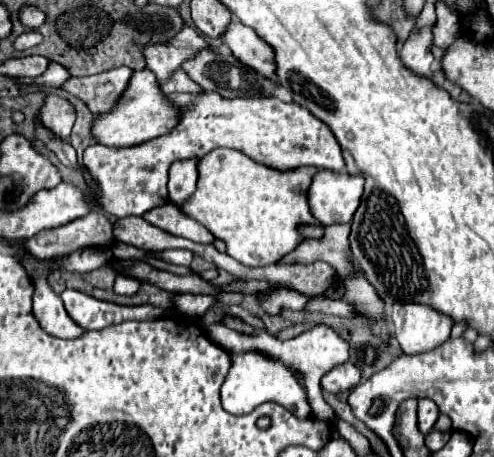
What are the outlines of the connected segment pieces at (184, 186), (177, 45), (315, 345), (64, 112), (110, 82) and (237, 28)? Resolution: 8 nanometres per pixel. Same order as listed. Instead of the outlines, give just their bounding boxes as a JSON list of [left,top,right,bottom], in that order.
[[170,149,316,267],[142,27,208,79],[208,325,348,421],[40,97,76,141],[62,67,130,113],[224,21,276,81]]

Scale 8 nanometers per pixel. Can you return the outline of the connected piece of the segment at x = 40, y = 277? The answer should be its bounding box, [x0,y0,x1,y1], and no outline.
[34,271,84,339]

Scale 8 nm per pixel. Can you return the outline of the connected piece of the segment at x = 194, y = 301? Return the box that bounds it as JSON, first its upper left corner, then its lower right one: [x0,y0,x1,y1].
[172,293,218,317]

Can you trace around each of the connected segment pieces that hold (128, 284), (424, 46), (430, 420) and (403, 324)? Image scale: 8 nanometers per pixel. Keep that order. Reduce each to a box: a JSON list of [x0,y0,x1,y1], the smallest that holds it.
[[114,273,140,295],[400,29,432,77],[418,397,438,435],[392,303,452,355]]

